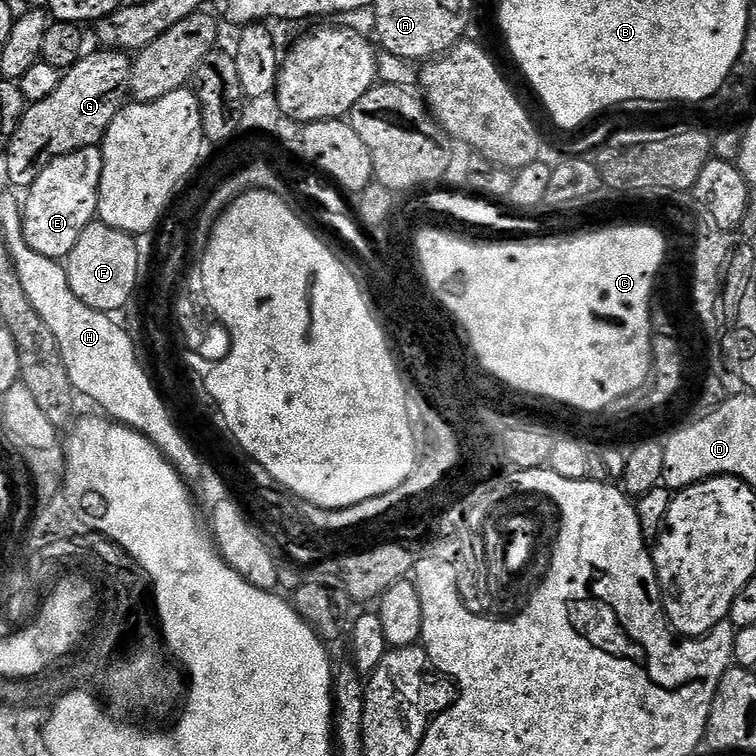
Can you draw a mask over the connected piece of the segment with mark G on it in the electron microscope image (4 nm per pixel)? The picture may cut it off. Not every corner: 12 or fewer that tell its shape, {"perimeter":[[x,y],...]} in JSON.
{"perimeter":[[97,50],[29,103],[6,153],[27,190],[54,158],[99,145],[132,60]]}

